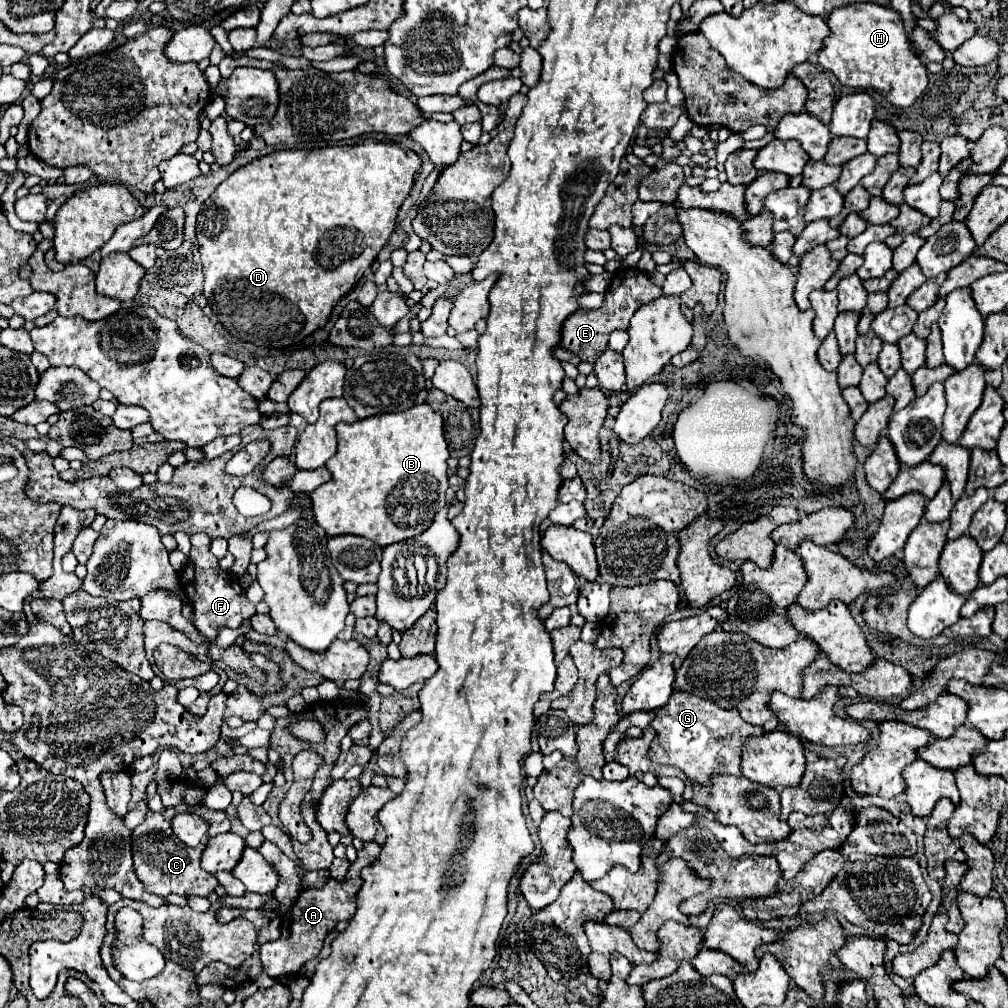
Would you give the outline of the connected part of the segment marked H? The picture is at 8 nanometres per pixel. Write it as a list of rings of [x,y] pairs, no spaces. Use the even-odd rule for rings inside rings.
[[[870,3],[844,5],[842,9],[834,9],[826,23],[830,37],[824,39],[818,63],[826,71],[832,71],[842,85],[886,93],[886,101],[896,107],[910,107],[922,95],[928,85],[928,69],[912,51],[902,17],[894,9]]]

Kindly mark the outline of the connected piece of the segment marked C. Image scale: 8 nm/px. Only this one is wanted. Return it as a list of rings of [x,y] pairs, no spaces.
[[[168,807],[162,813],[148,811],[142,825],[138,825],[132,831],[132,855],[134,855],[136,875],[148,893],[154,893],[160,897],[166,897],[170,893],[180,895],[180,897],[192,897],[192,895],[206,897],[208,893],[212,893],[218,887],[216,877],[206,873],[200,867],[200,855],[202,855],[206,843],[188,847],[172,833],[170,819],[174,817],[176,811],[178,811],[178,807]]]

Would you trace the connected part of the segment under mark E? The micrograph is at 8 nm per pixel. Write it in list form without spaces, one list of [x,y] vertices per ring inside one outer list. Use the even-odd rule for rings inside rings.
[[[620,269],[614,273],[612,283],[608,291],[604,293],[604,301],[598,309],[578,309],[570,317],[564,319],[562,323],[562,339],[560,347],[578,355],[580,361],[594,363],[606,349],[608,349],[608,337],[616,329],[628,329],[630,327],[630,317],[646,303],[658,299],[662,295],[662,289],[656,287],[648,275],[640,269]]]

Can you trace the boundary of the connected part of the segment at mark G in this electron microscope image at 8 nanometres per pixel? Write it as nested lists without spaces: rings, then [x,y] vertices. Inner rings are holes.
[[[674,689],[670,701],[662,709],[656,709],[650,725],[656,731],[656,739],[650,743],[648,757],[654,763],[678,767],[688,779],[700,785],[710,785],[712,775],[742,775],[742,741],[746,737],[764,735],[762,727],[746,723],[736,709],[720,709],[716,703],[680,689]]]

